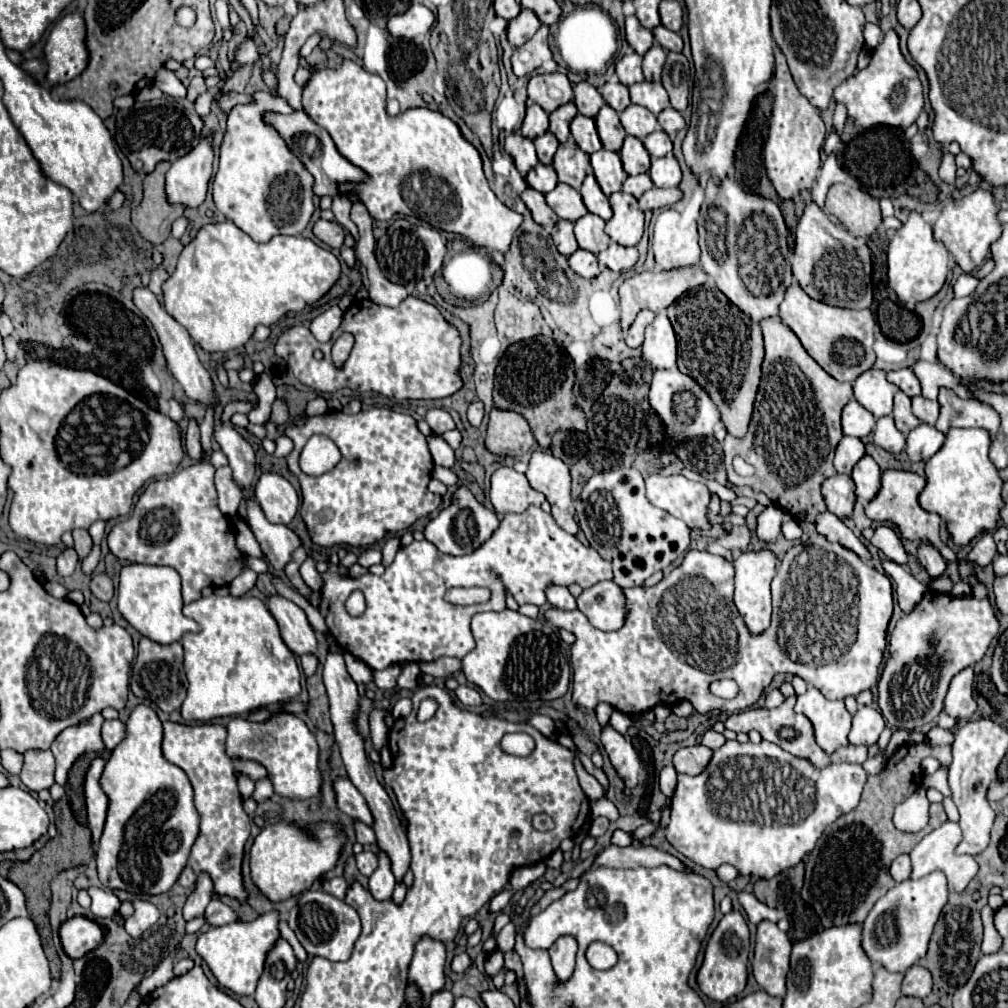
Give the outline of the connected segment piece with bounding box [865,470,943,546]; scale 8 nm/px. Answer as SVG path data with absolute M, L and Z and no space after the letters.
M885 470L881 474L881 488L877 496L865 506L865 514L875 522L893 524L905 540L931 540L935 546L941 546L943 542L939 538L939 526L943 520L939 514L931 514L919 506L919 494L923 488L925 478L921 478L919 474L905 470Z

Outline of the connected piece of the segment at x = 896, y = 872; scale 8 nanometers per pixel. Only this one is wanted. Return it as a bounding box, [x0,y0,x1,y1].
[891,854,911,882]

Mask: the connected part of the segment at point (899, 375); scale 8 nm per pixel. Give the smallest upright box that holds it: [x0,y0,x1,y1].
[887,368,921,398]

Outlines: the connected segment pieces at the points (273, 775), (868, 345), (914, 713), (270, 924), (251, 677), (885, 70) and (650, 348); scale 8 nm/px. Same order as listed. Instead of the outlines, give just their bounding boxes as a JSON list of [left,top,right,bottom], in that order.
[[227,712,319,800],[779,282,877,382],[879,590,999,732],[197,910,279,996],[181,596,301,722],[833,30,923,130],[643,314,677,368]]

